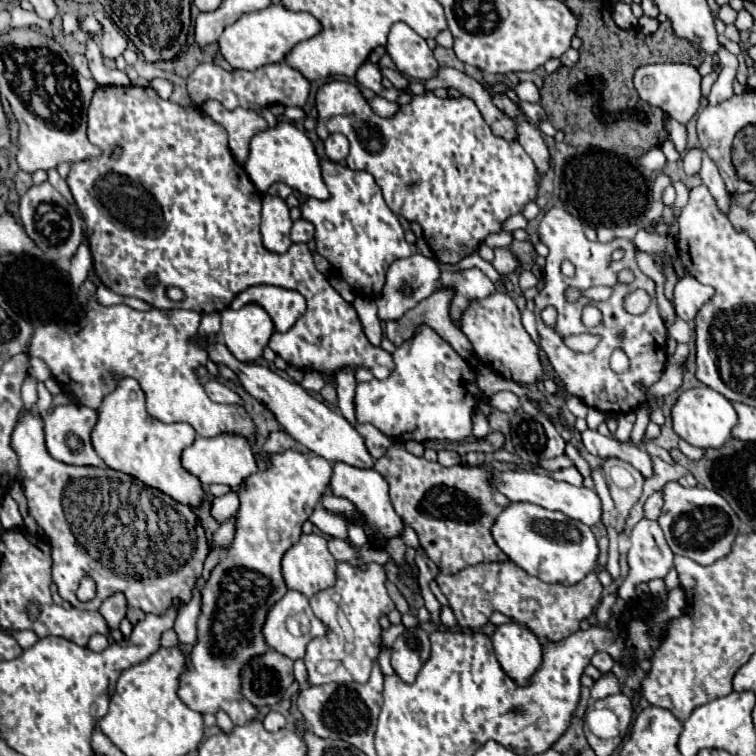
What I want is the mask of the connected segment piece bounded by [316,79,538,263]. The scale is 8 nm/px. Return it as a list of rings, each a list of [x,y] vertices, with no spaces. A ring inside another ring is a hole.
[[[330,81],[316,91],[318,125],[316,133],[324,141],[330,133],[344,133],[350,141],[350,153],[346,165],[350,169],[368,171],[384,193],[386,205],[408,221],[416,221],[424,229],[424,239],[442,263],[456,263],[462,257],[474,253],[478,243],[488,233],[500,231],[506,217],[516,215],[528,201],[536,199],[538,173],[518,141],[506,141],[494,137],[484,123],[476,103],[468,97],[462,99],[438,99],[434,93],[414,97],[408,105],[402,105],[396,117],[382,119],[372,111],[362,91],[348,81]]]

